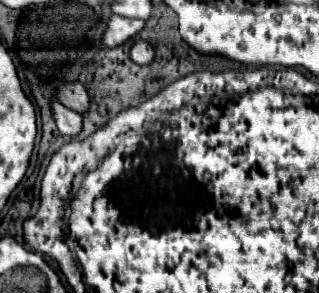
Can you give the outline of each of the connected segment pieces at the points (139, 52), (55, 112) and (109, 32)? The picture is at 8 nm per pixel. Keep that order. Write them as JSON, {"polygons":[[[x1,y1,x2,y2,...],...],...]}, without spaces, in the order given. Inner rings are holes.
{"polygons":[[[136,38,136,40,132,42,132,48,130,48,130,58,132,58,136,64,146,66,146,64,150,64,152,58,154,58,154,48,152,48,146,40]],[[58,100,50,102,50,110,56,122,56,128,60,134,66,136,76,136,82,130,82,116,70,108,66,108,64,104,60,104]],[[112,14,108,20,108,26,100,38,100,44,104,48,114,48,120,46,122,42,126,42,128,38,132,38,134,34,138,34,144,28,144,20,136,20,136,18,124,18,118,14]]]}

